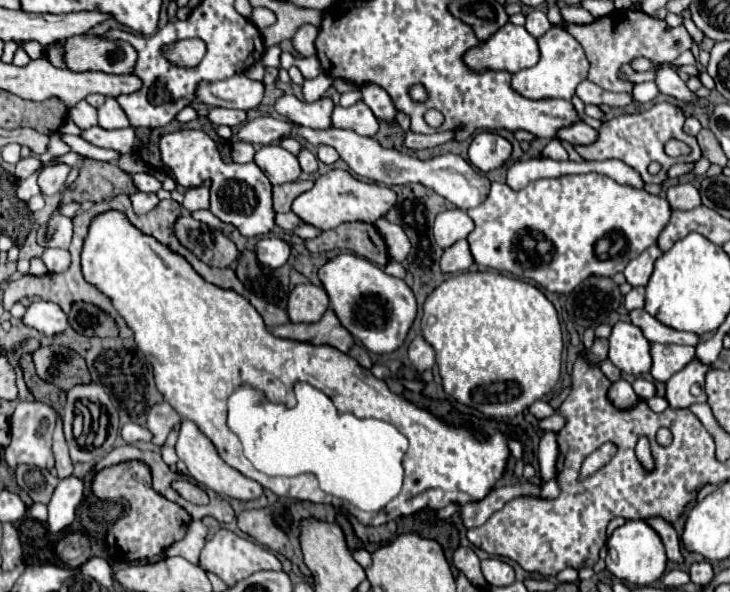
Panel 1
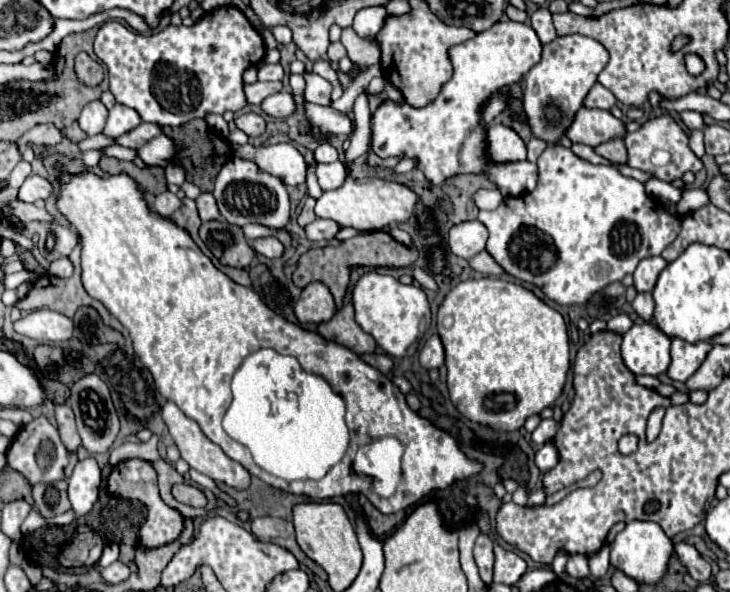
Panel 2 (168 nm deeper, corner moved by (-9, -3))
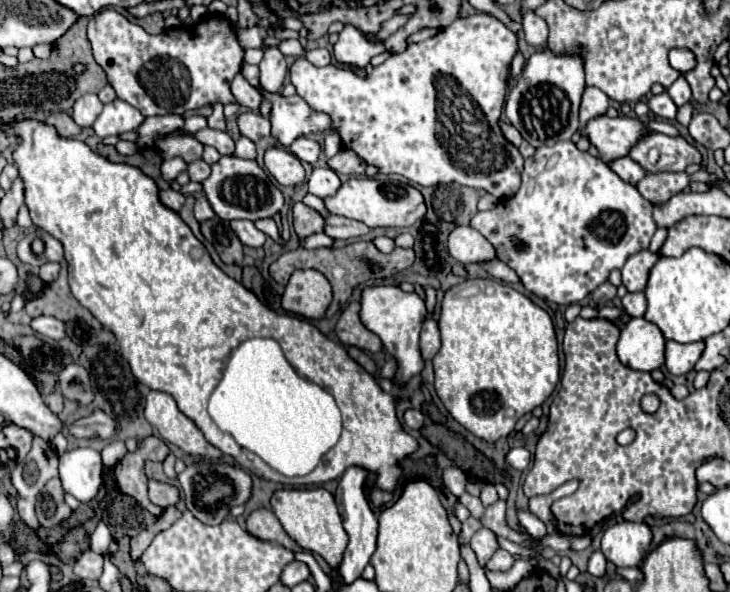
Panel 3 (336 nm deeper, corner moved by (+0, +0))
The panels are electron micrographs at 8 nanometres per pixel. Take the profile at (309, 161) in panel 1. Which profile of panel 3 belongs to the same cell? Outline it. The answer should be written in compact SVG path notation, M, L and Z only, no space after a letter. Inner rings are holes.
M316 167L308 177L308 193L326 199L340 189L340 179L330 167Z

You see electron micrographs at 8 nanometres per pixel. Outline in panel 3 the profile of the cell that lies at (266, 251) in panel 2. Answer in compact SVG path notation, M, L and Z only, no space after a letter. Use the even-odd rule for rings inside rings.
M232 219L230 221L230 227L232 227L232 231L238 235L238 239L244 245L262 247L264 241L266 241L266 235L260 229L256 229L254 221L248 221L248 219Z

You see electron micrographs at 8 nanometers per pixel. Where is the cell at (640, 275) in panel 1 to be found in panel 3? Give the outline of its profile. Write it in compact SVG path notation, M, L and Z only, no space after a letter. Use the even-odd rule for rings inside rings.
M640 251L640 253L632 255L622 267L622 283L626 285L626 289L628 291L644 291L648 273L656 261L658 261L658 255L652 251Z

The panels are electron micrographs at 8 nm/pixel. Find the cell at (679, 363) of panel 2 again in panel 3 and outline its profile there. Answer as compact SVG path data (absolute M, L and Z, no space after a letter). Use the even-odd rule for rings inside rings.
M666 341L666 367L672 375L684 375L694 369L696 361L704 351L704 341L698 343L676 343Z

